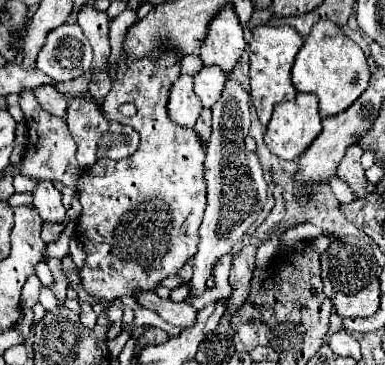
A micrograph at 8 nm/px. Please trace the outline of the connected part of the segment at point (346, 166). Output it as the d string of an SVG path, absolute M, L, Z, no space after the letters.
M353 144L351 148L347 148L347 152L337 168L337 176L341 180L345 180L359 194L359 198L363 198L365 186L367 186L365 170L361 166L361 156L363 156L363 150L357 144Z

